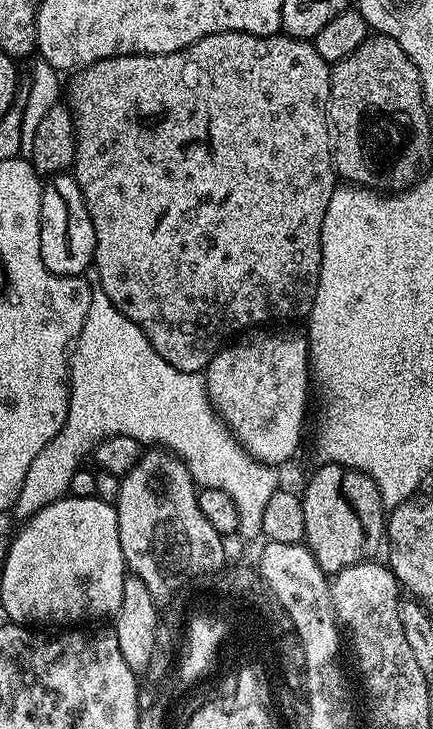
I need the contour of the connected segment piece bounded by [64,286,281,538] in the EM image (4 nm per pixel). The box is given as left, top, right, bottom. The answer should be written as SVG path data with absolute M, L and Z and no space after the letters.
M92 288L90 310L86 310L86 322L76 335L70 348L70 367L68 370L68 417L64 423L68 428L112 428L118 426L121 433L127 428L142 428L140 434L130 434L130 438L140 441L144 446L160 445L168 449L187 464L192 479L200 488L226 490L240 511L238 532L241 537L258 536L262 526L262 513L266 502L281 487L280 476L270 463L257 460L249 449L237 438L235 432L224 423L217 409L212 406L212 398L203 375L183 372L166 362L158 350L146 338L146 334L102 290Z

